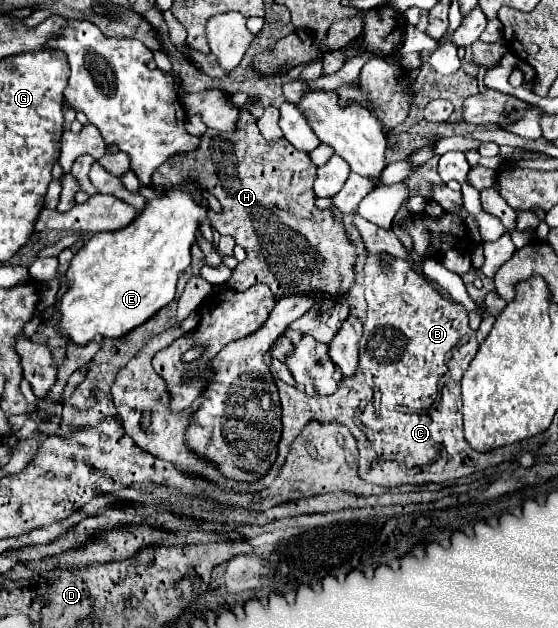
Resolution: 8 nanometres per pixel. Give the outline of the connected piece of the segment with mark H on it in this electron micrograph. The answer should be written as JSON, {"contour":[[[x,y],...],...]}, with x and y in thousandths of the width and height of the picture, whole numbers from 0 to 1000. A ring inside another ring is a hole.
{"contour":[[[432,175],[425,188],[421,210],[389,210],[371,207],[360,217],[360,229],[346,242],[328,242],[306,248],[296,261],[289,261],[271,283],[274,296],[306,296],[321,290],[321,280],[353,280],[353,293],[364,296],[396,322],[400,341],[378,344],[378,360],[392,373],[410,373],[443,398],[443,411],[425,420],[407,455],[414,462],[443,462],[453,452],[478,452],[493,471],[554,465],[565,468],[565,478],[579,475],[579,465],[593,468],[593,475],[625,465],[633,455],[633,417],[636,398],[629,395],[611,350],[597,344],[593,334],[565,331],[561,290],[568,283],[568,264],[557,258],[550,242],[525,236],[511,220],[475,223],[461,204],[461,188],[446,175]]]}

